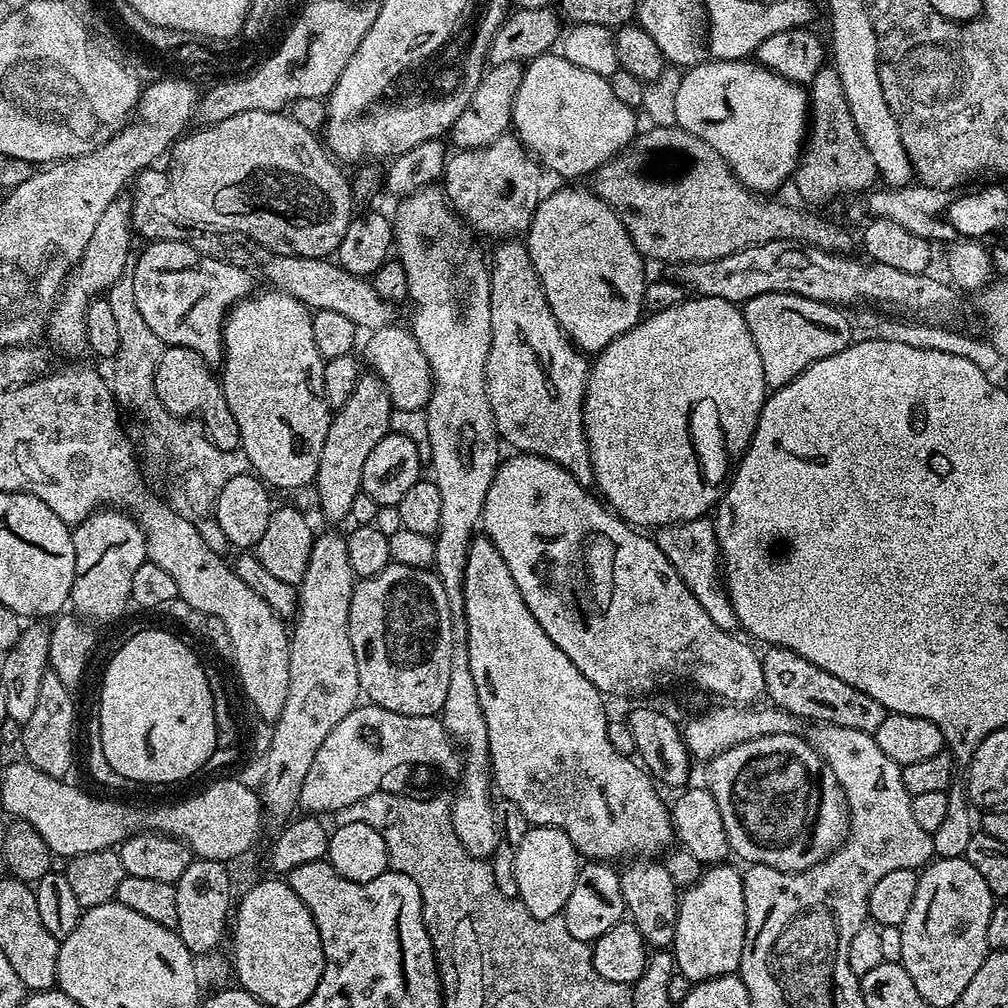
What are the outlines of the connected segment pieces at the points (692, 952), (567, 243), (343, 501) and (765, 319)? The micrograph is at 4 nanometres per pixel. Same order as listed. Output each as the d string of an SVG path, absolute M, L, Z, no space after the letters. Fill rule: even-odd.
M717 862L705 867L702 875L678 896L676 925L670 951L676 960L677 973L691 980L693 984L719 976L731 976L740 971L742 946L746 942L746 898L741 869L731 868L730 865L728 862Z
M560 188L557 192L552 192L543 197L540 205L536 208L534 218L530 222L526 233L526 243L528 253L534 262L534 270L538 274L538 278L542 282L542 290L546 294L546 302L550 302L550 310L554 314L554 318L562 330L567 334L568 339L576 345L579 351L585 354L595 354L603 350L603 348L614 338L618 338L622 334L626 334L626 330L630 330L635 324L642 319L642 313L645 311L644 290L646 287L646 279L644 280L644 264L645 257L634 246L634 242L630 238L630 234L626 230L626 226L622 226L622 222L618 218L618 214L611 206L596 195L595 191L584 188Z
M362 374L354 386L350 398L340 408L335 409L330 430L326 430L326 442L322 446L322 458L318 458L318 470L314 489L320 495L320 512L329 520L329 525L340 526L350 517L350 506L361 491L362 466L370 450L386 438L393 427L392 399L383 382L375 374Z
M758 294L758 298L750 298L742 305L742 311L750 338L758 346L758 358L762 358L764 381L772 390L788 384L814 362L846 350L854 340L853 321L848 321L839 307L798 294Z

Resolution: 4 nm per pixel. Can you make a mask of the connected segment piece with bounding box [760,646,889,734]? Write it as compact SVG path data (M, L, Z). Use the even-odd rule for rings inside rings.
M768 646L763 649L760 657L762 674L766 678L764 691L767 699L775 707L788 711L801 721L846 726L850 730L876 733L878 726L882 726L882 718L889 714L870 694L862 694L850 682L842 682L842 678L834 678L830 670L822 670L822 666L814 666L814 662L806 662L802 654L794 654L789 648Z

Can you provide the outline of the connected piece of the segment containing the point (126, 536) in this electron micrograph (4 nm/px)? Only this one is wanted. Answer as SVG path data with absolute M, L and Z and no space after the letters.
M101 510L93 512L72 528L72 541L76 555L76 577L70 604L76 607L73 608L75 615L97 625L118 619L124 607L129 607L134 573L138 566L148 560L144 531L127 511Z

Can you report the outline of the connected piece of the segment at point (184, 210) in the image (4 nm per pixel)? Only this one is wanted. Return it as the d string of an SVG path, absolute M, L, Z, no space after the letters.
M246 110L246 114L234 114L234 118L222 118L222 122L197 129L172 145L172 169L166 179L170 200L172 196L177 208L173 209L187 223L242 230L255 244L277 256L328 258L335 253L352 221L354 197L349 177L344 177L345 169L333 159L313 129L302 126L290 114L262 110Z

